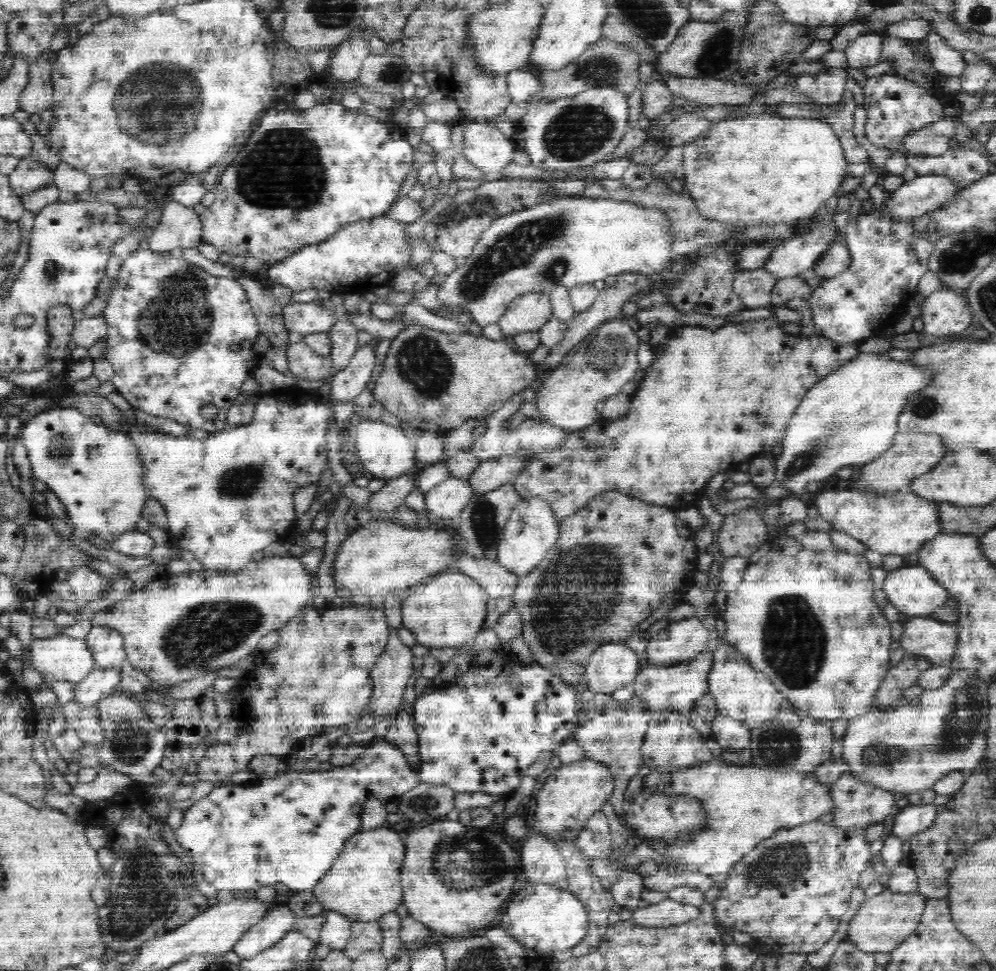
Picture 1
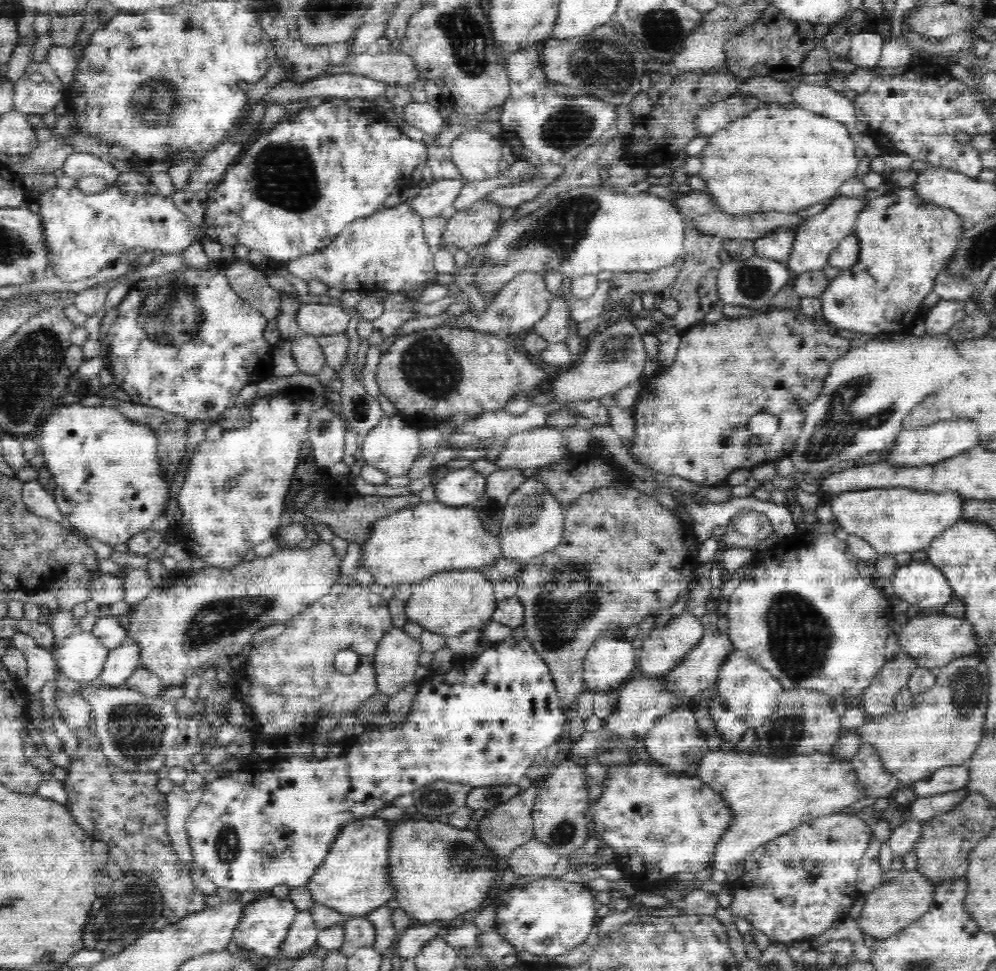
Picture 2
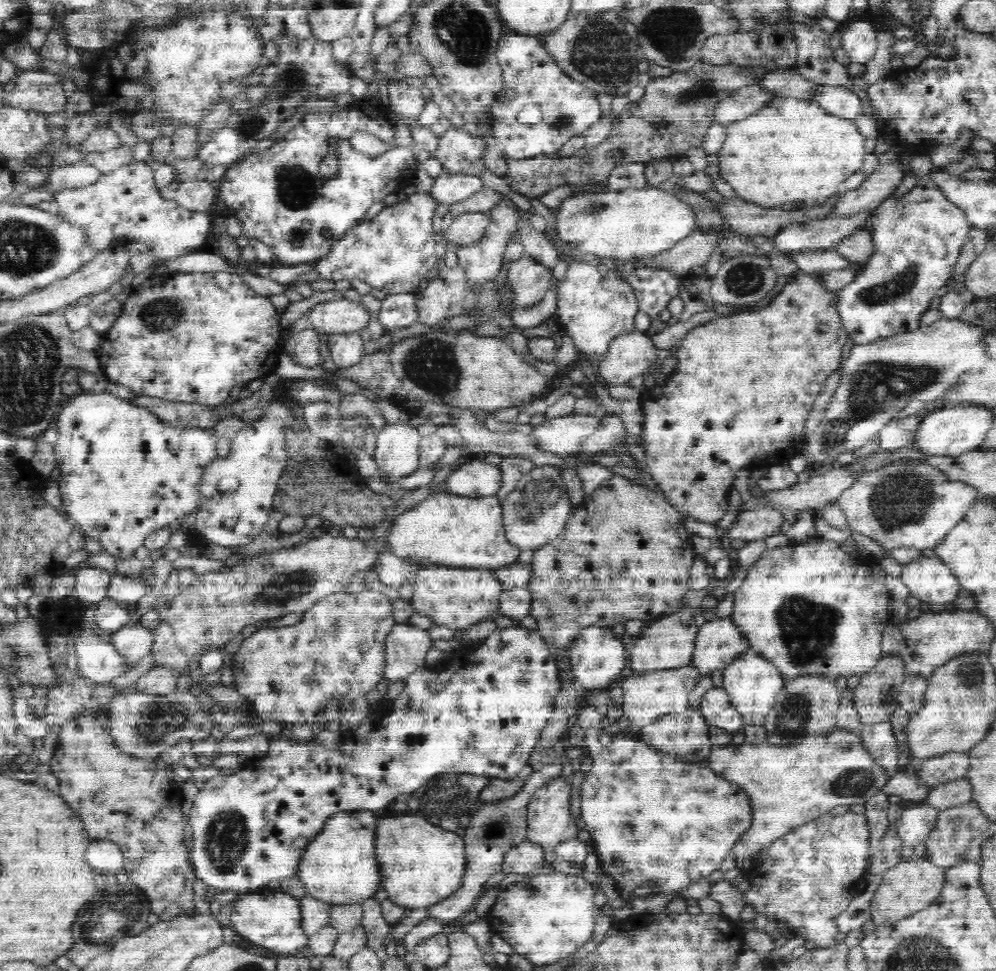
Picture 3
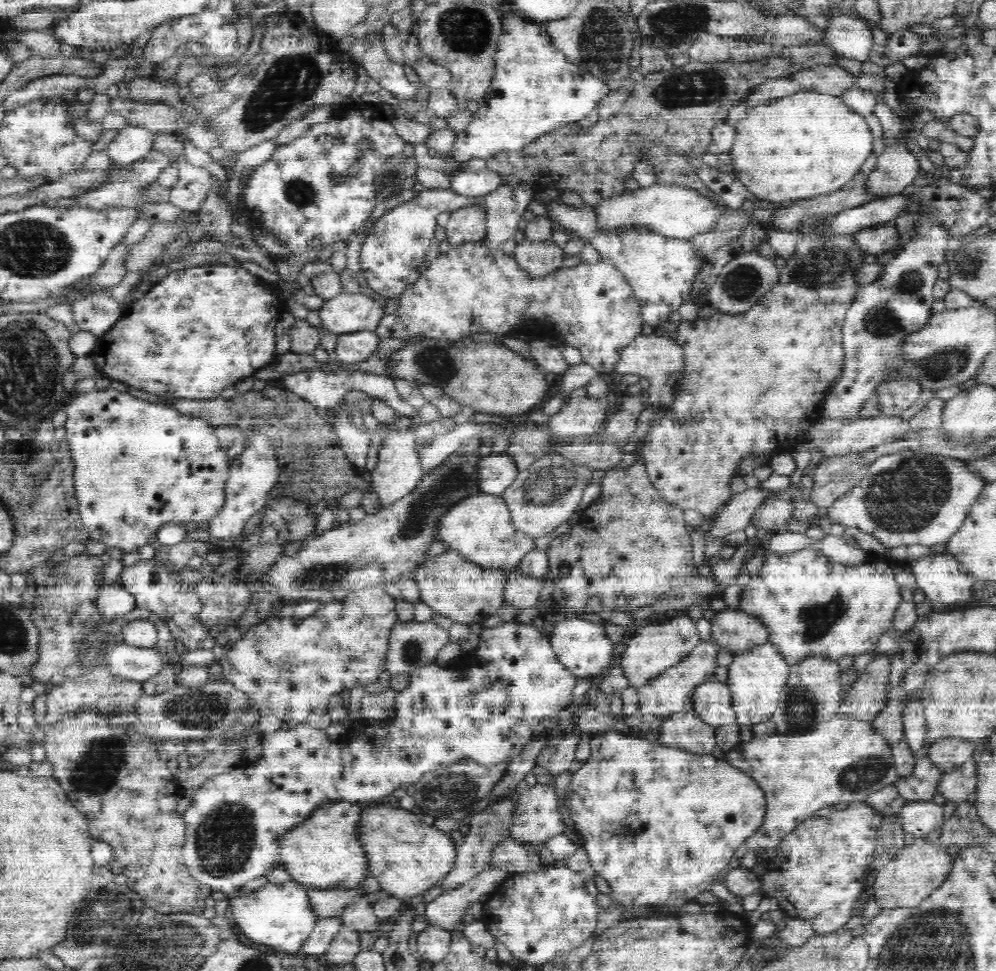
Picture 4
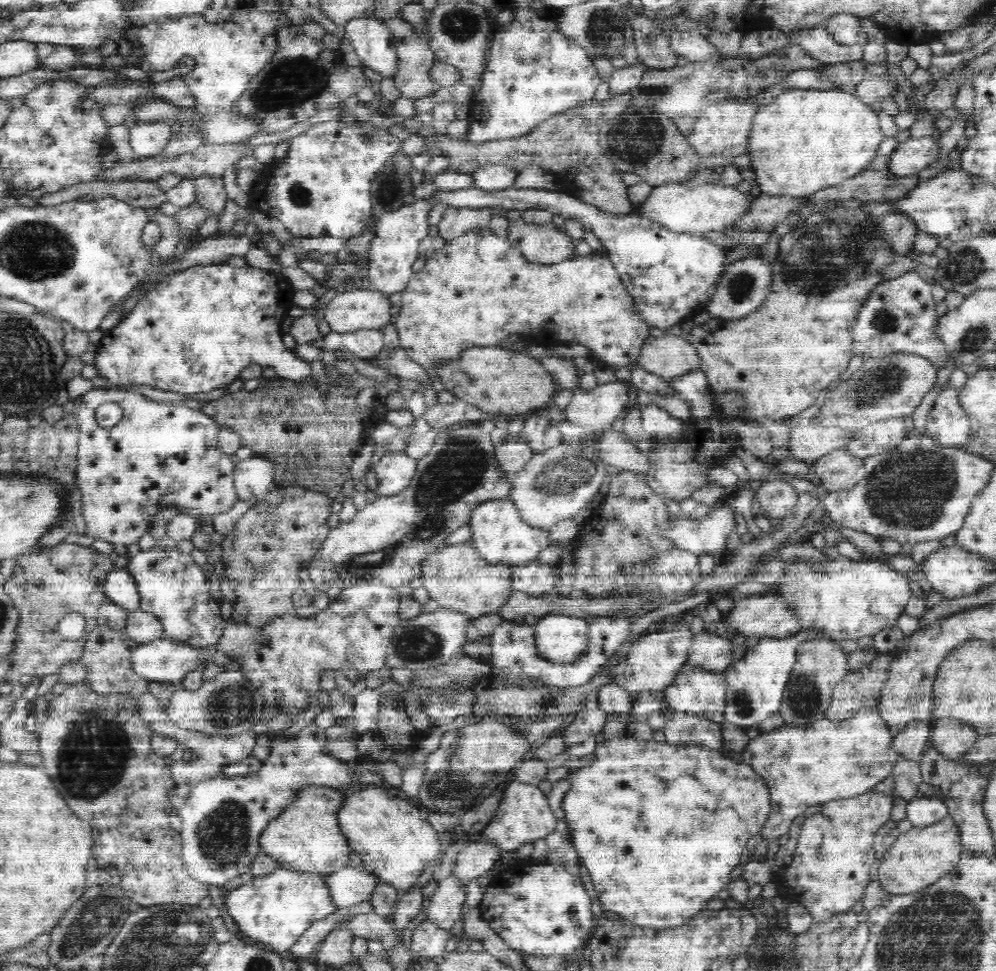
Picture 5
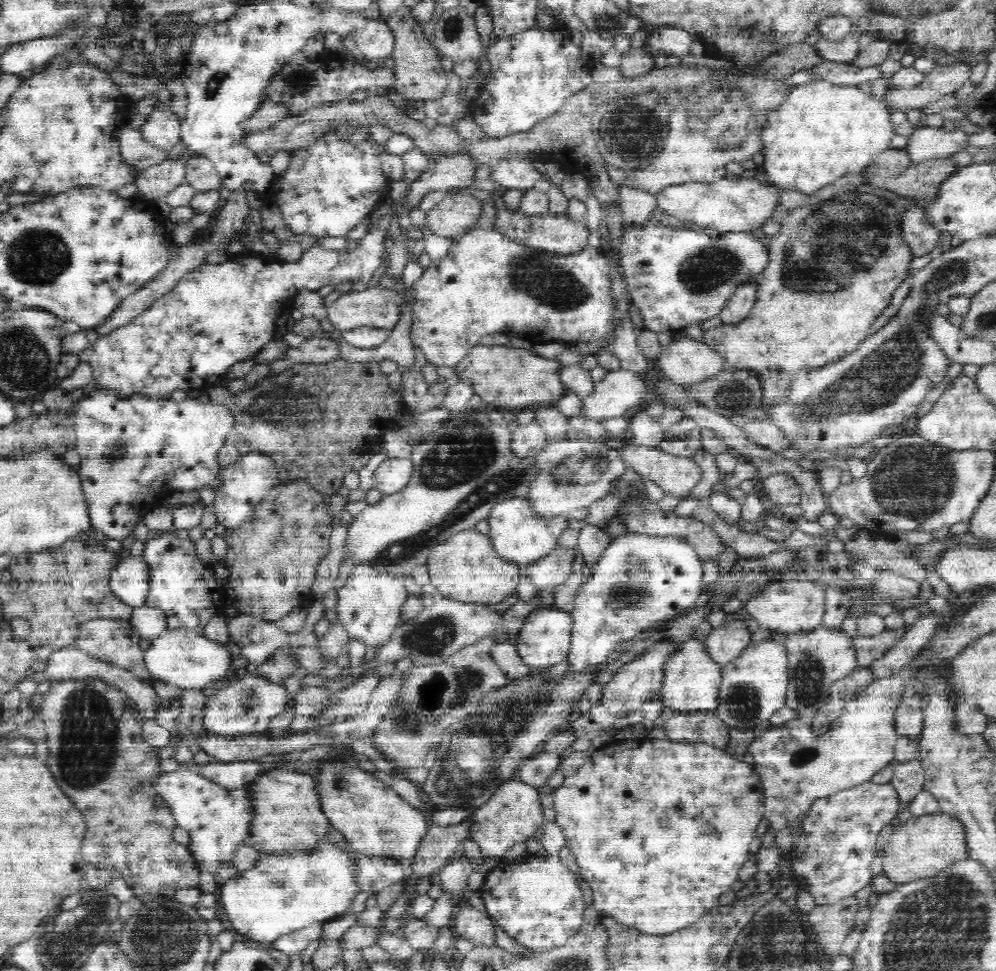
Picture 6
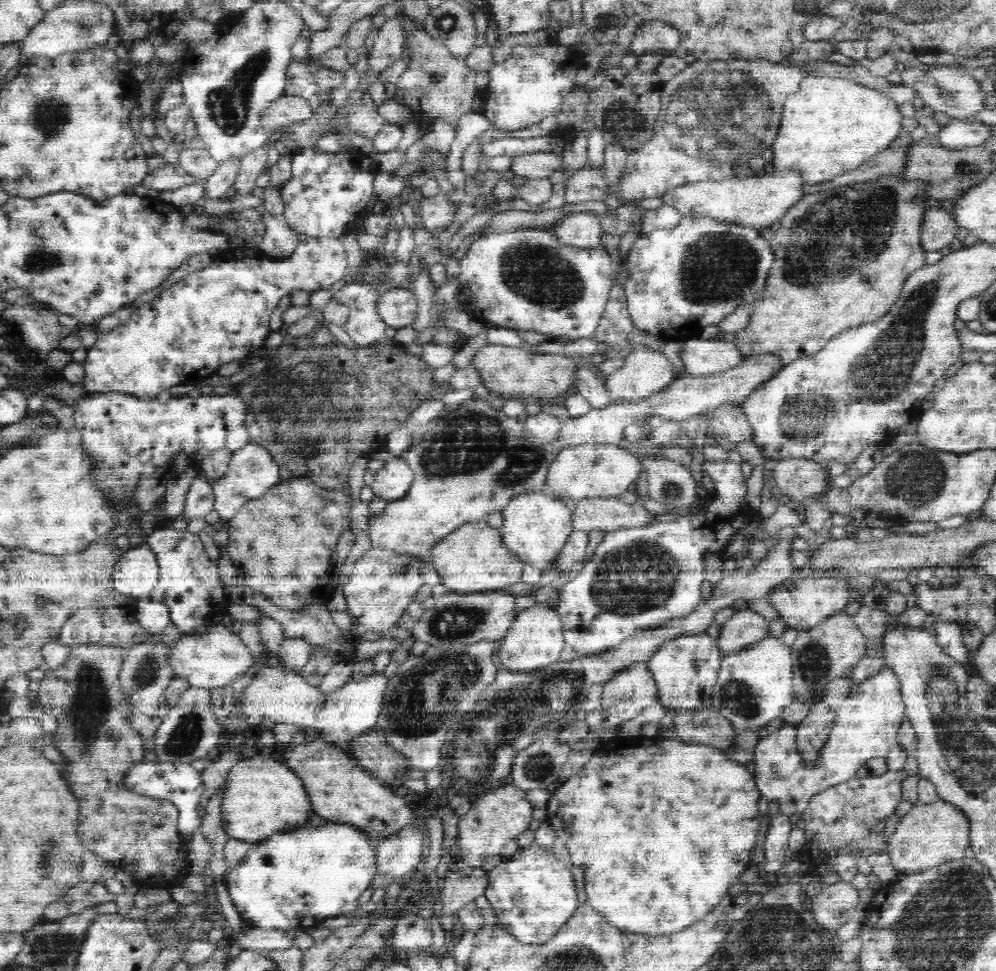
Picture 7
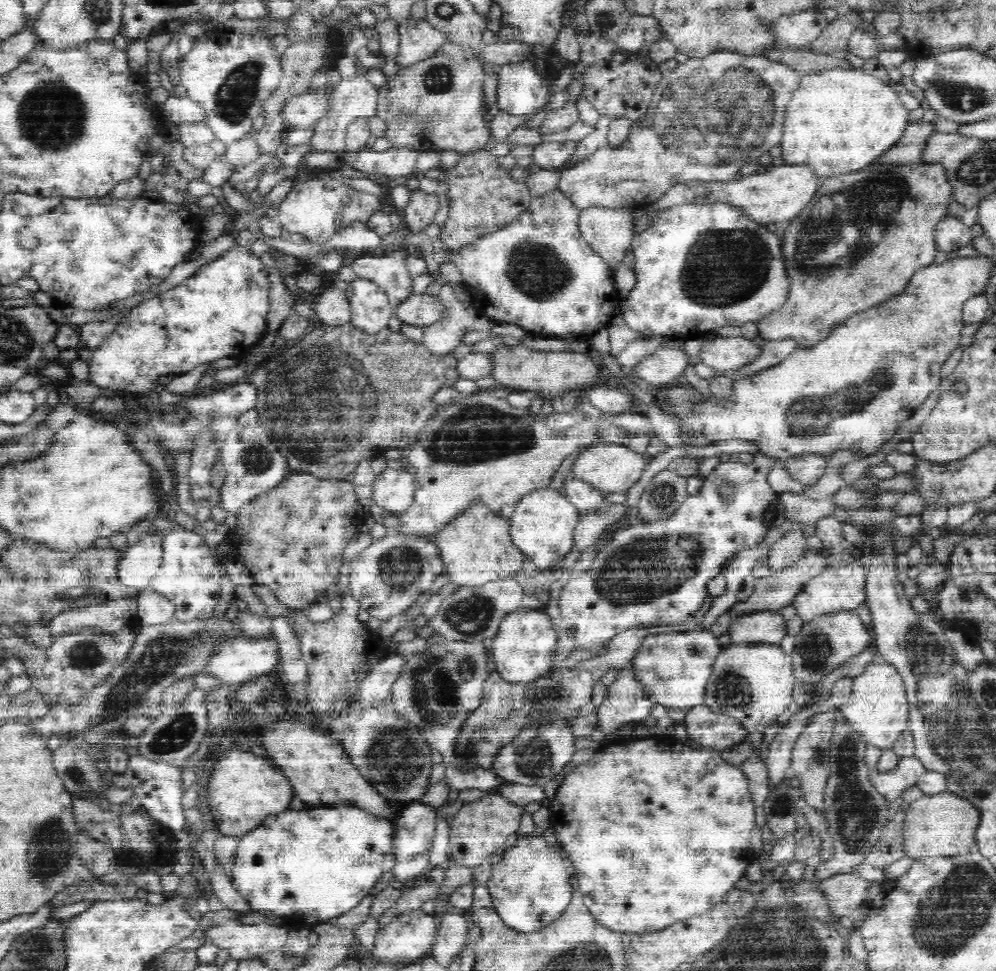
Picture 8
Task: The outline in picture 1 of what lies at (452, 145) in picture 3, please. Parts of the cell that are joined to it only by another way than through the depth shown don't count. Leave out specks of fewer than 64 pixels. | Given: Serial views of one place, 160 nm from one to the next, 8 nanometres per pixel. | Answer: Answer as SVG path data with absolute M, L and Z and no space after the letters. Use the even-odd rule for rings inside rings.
M473 120L466 126L460 154L478 172L487 175L501 172L517 149L512 139L505 138L492 122Z

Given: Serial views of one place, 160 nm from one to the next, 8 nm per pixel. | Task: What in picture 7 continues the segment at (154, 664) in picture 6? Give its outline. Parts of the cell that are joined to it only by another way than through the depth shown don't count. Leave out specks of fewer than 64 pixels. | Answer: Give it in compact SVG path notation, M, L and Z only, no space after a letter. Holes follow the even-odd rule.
M219 624L209 627L205 635L182 636L174 642L171 664L176 671L176 677L188 679L190 685L196 688L209 689L231 685L238 676L244 676L248 670L256 666L256 656L238 633Z

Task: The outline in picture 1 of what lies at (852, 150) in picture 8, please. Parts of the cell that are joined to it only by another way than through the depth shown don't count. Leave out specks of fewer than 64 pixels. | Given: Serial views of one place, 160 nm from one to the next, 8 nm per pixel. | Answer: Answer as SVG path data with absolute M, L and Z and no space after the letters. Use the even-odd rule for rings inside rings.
M748 114L748 116L735 117L726 120L721 120L712 126L712 130L708 134L696 137L683 147L683 163L680 166L684 169L685 186L694 197L695 205L698 207L700 214L708 218L715 218L720 222L730 222L732 224L747 224L753 225L776 225L784 224L786 226L800 225L813 217L814 212L821 204L824 204L828 199L837 196L842 182L851 176L851 164L846 160L844 148L828 122L824 122L823 118L782 118L777 114Z

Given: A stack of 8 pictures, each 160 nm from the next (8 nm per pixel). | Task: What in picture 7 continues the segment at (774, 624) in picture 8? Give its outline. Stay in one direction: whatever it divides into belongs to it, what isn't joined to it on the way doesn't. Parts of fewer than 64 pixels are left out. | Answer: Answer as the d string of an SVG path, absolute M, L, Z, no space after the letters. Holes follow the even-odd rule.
M740 609L726 621L717 641L726 655L766 637L770 637L770 621L754 610Z

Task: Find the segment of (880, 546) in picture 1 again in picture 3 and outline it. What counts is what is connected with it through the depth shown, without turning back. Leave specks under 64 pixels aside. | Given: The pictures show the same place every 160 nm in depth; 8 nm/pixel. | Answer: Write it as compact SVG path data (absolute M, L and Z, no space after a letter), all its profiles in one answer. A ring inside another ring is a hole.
M900 459L859 476L835 500L846 517L849 528L876 541L884 549L912 546L923 550L935 548L964 518L972 503L980 496L978 489L967 482L952 480L945 470L932 466L927 460Z

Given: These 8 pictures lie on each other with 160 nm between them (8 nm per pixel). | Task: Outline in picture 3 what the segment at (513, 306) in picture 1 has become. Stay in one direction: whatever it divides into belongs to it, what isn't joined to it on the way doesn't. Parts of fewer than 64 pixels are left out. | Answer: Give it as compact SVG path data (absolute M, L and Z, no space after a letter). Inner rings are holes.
M522 253L520 258L511 262L507 278L515 290L517 304L520 308L525 308L544 297L555 276L552 268Z

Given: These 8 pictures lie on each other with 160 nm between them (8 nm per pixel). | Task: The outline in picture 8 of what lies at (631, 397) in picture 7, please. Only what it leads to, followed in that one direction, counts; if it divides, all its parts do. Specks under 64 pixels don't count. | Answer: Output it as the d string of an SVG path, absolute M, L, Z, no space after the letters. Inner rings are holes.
M677 346L661 348L654 354L642 358L635 367L635 374L655 389L681 377L681 373L688 364L690 359L684 349Z

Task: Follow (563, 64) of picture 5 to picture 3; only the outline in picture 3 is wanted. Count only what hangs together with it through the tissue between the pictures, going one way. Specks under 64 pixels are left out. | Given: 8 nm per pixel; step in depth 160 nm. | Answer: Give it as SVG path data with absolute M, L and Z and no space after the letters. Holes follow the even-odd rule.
M513 30L506 31L500 39L497 52L498 63L500 64L503 77L502 91L497 95L495 102L490 104L485 115L486 122L490 124L488 134L476 137L482 139L484 148L480 159L486 169L491 170L497 176L504 171L504 158L530 158L538 154L546 154L552 150L561 148L571 137L586 133L592 124L601 118L600 104L598 103L598 91L580 86L578 81L568 76L558 63L556 57L548 51L544 45L543 36L534 34L522 34ZM530 108L536 108L540 114L540 122L536 124L524 124L520 120L526 120L526 116L518 118L522 112L532 112Z

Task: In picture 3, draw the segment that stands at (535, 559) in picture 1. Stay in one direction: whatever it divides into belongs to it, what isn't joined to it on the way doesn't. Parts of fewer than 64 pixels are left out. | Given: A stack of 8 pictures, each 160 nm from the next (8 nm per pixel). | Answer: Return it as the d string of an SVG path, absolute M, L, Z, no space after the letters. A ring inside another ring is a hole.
M535 466L501 499L504 529L508 532L508 541L520 547L522 551L538 549L556 539L567 526L572 515L572 498L568 495L568 486L564 483L562 470L558 466Z

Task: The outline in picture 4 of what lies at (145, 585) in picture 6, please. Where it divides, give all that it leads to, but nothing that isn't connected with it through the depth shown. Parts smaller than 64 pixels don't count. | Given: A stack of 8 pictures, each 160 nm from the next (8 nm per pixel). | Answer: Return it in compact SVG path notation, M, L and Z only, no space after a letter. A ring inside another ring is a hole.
M119 578L112 582L105 582L99 591L97 599L98 607L108 618L110 616L120 617L123 613L137 608L136 598Z

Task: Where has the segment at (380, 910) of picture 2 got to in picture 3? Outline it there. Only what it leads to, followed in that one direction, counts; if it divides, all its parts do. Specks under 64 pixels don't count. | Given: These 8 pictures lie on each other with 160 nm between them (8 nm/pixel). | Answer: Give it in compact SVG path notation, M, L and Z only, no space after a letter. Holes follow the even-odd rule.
M367 898L363 903L364 918L360 927L364 929L366 935L366 946L369 949L377 950L386 942L388 934L392 932L393 924L386 922L380 911L378 901L373 898Z

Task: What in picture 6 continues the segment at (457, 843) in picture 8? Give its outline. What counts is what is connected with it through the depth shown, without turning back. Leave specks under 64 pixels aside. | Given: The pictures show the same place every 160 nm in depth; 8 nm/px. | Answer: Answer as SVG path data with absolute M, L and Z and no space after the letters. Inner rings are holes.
M512 778L501 784L480 808L471 813L468 839L480 846L483 857L501 857L510 846L532 837L538 828L543 827L544 819L539 791Z

